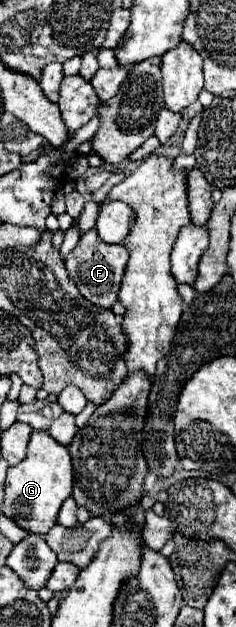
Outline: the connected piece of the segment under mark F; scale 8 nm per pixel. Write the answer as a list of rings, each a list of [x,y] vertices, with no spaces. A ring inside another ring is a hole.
[[[95,228],[89,230],[85,236],[81,236],[75,250],[65,258],[65,268],[69,272],[69,278],[77,284],[77,290],[83,294],[85,300],[99,308],[113,308],[113,304],[119,300],[119,284],[127,266],[127,248],[123,244],[103,244],[99,242],[99,236],[95,234]]]

